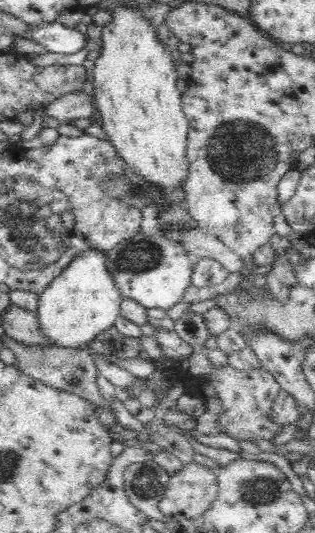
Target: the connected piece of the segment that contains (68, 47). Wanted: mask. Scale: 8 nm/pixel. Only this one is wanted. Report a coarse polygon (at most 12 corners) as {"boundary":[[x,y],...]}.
{"boundary":[[60,22],[32,25],[48,53],[71,55],[93,46],[87,35]]}

